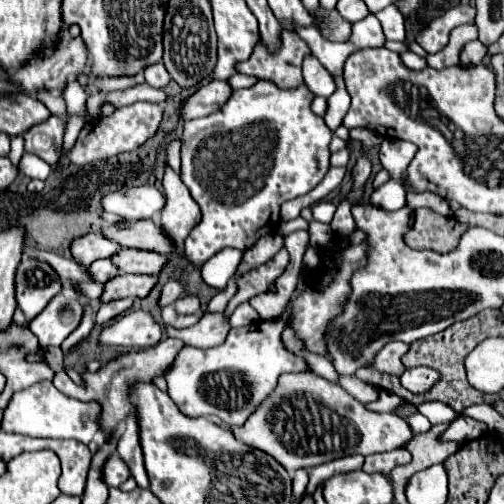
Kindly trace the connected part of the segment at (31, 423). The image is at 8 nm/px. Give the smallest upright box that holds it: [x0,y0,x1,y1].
[3,382,101,444]

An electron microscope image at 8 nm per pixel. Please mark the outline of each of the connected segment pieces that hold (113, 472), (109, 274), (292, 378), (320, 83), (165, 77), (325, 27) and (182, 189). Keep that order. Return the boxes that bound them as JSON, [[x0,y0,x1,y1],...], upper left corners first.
[[105,454,129,486],[89,258,119,284],[231,372,413,472],[303,54,335,98],[143,62,171,88],[317,8,351,42],[161,168,201,254]]

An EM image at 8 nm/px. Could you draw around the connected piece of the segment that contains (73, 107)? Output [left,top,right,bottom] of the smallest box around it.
[63,80,87,116]

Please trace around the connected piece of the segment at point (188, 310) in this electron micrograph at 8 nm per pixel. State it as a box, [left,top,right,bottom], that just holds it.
[173,296,199,314]

